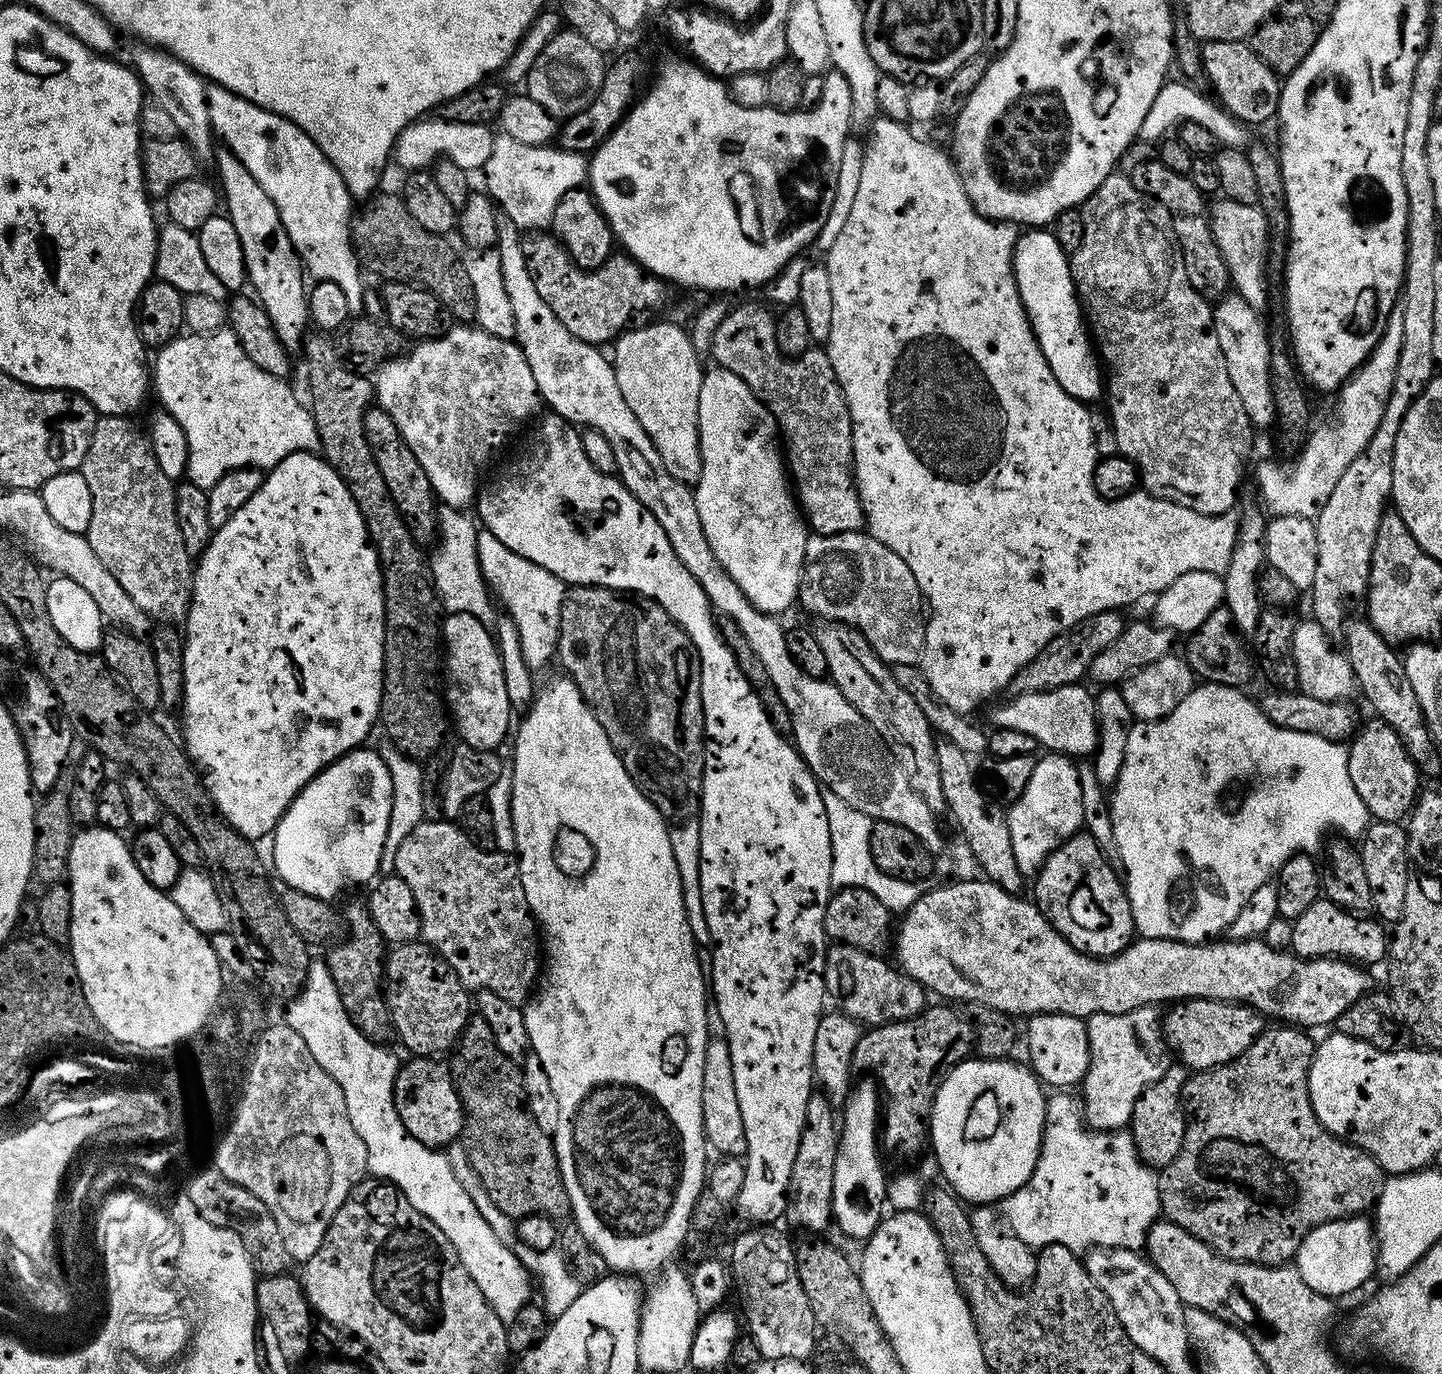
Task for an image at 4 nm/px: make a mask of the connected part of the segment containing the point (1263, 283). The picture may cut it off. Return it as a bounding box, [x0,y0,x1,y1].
[1210,198,1270,310]

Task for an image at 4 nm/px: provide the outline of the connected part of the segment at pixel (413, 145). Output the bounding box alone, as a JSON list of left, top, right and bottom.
[394,118,493,174]

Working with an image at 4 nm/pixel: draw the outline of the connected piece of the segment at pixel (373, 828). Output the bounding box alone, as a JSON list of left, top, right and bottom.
[270,746,391,902]

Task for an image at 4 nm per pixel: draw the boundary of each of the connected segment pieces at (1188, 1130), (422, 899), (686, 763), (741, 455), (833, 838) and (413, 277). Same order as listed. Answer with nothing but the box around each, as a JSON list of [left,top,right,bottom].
[[1159,1026,1386,1266],[392,819,542,1005],[556,584,704,822],[694,366,810,614],[824,792,922,914],[350,191,476,322]]

